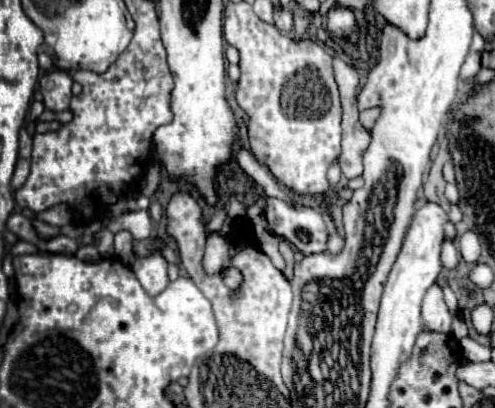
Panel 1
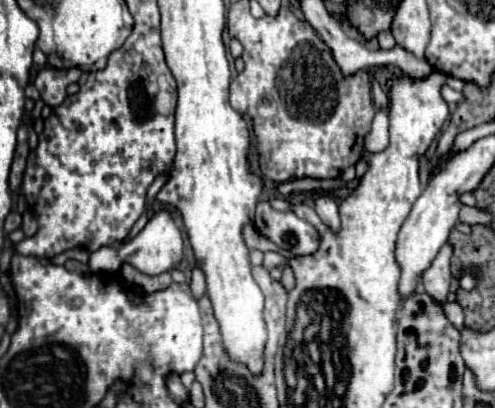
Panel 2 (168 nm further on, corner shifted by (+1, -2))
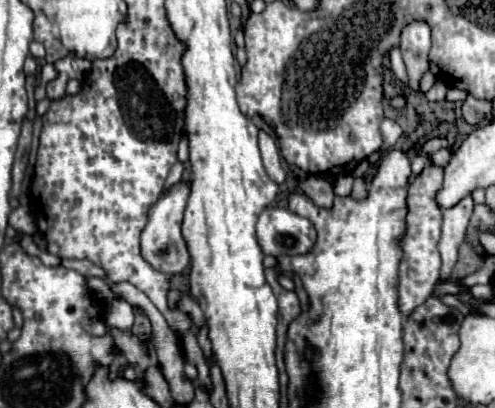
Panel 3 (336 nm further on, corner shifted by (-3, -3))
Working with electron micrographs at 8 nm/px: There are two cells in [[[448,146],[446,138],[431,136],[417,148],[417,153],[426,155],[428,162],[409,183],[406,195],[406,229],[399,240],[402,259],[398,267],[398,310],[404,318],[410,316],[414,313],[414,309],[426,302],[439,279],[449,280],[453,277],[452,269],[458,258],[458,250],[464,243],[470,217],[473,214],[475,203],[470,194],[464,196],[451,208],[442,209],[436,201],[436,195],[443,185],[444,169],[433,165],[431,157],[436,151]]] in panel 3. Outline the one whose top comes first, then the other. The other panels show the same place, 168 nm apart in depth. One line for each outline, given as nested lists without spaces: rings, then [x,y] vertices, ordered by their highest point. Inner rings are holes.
[[[429,137],[419,144],[417,153],[426,155],[428,162],[418,175],[413,176],[413,181],[409,183],[406,195],[406,229],[401,236],[399,243],[402,249],[402,259],[398,267],[398,310],[402,317],[410,316],[414,309],[424,304],[432,295],[436,282],[440,279],[441,256],[437,248],[441,235],[443,222],[443,209],[436,201],[436,195],[441,190],[444,178],[444,169],[433,165],[431,157],[433,154],[449,146],[446,138]]]
[[[468,194],[455,206],[443,209],[441,235],[437,244],[441,256],[441,280],[449,280],[453,277],[452,269],[456,264],[460,245],[464,243],[474,206],[472,195]]]

